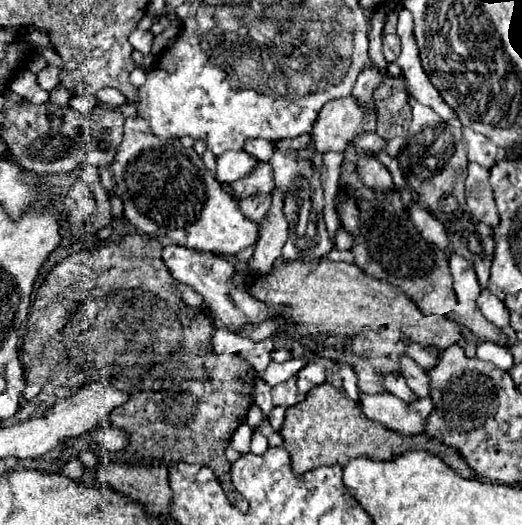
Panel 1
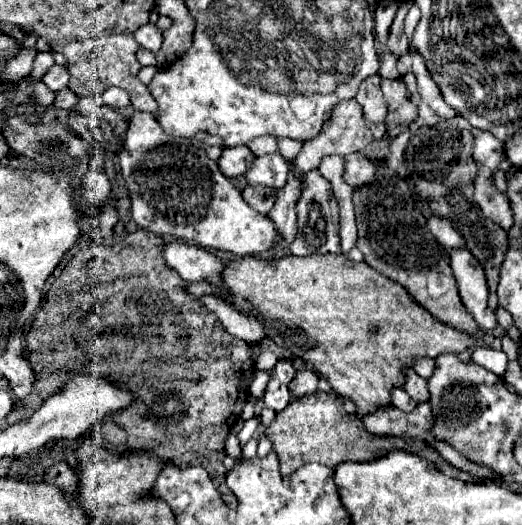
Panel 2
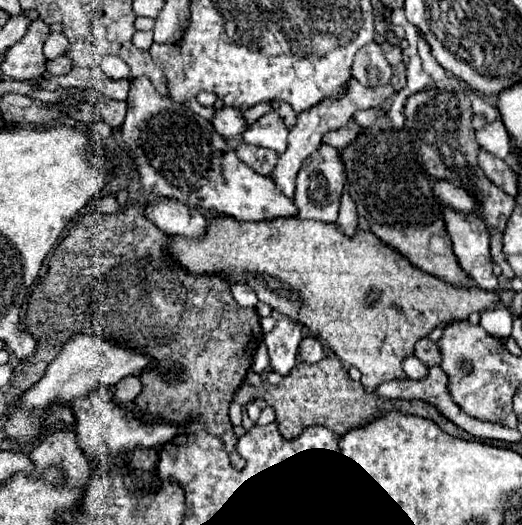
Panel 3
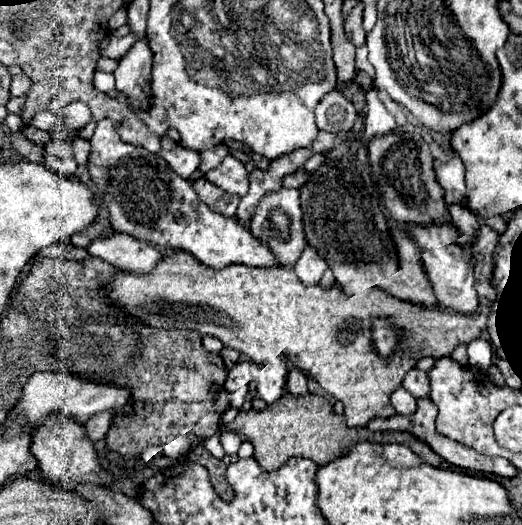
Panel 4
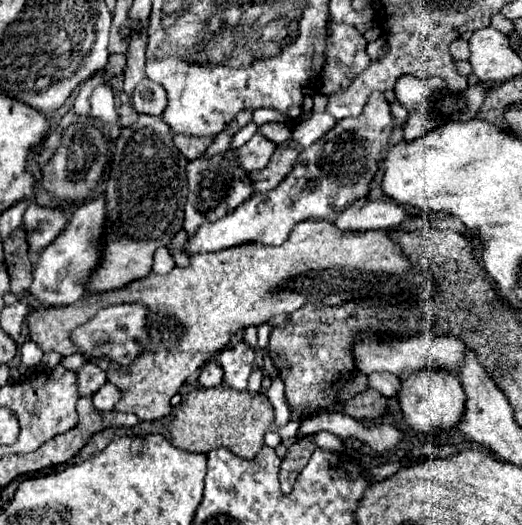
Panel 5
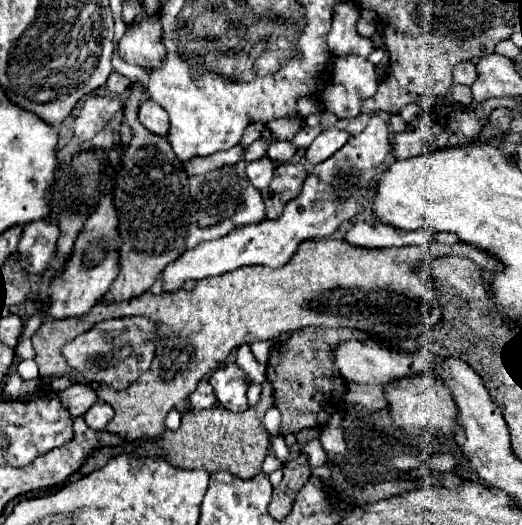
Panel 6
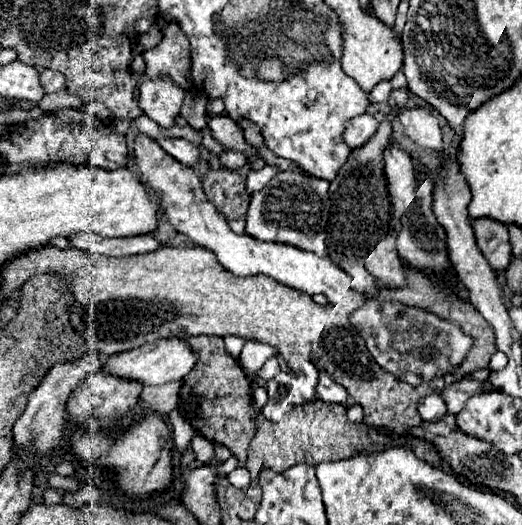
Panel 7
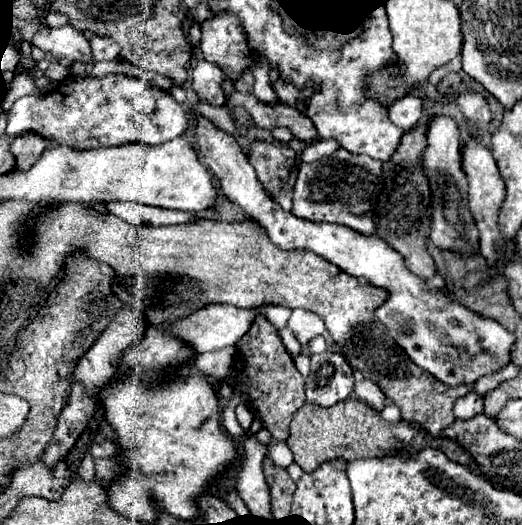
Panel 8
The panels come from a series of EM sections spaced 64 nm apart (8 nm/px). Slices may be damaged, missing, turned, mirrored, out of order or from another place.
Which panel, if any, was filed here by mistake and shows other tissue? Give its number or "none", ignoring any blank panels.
none

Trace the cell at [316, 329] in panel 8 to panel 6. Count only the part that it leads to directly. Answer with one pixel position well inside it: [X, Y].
[261, 349]

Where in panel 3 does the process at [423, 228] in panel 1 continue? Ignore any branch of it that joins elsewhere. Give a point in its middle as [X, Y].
[450, 194]

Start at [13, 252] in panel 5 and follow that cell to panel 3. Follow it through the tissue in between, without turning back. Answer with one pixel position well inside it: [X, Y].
[441, 120]

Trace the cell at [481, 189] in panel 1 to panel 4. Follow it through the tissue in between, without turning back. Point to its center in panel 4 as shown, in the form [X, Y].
[461, 216]

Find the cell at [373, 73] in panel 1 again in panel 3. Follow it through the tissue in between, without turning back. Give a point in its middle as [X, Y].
[371, 67]

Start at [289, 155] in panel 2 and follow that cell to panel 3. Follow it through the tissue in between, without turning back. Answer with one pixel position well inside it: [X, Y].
[281, 108]

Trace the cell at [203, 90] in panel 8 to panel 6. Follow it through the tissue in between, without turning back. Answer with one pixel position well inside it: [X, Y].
[352, 80]

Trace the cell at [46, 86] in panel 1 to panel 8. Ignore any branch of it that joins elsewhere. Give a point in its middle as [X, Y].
[104, 48]

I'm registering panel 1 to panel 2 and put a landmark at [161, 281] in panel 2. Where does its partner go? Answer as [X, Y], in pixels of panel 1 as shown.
[152, 283]

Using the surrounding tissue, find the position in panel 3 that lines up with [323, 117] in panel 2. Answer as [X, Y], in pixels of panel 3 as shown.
[323, 80]

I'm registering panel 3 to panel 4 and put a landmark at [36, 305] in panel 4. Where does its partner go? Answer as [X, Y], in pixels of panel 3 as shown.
[72, 263]

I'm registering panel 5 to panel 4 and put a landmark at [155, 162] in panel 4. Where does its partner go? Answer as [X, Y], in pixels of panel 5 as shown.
[328, 133]

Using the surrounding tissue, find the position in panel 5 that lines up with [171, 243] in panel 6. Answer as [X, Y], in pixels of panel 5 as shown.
[171, 225]

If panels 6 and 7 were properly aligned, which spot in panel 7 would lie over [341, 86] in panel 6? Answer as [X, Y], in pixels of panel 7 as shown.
[175, 95]

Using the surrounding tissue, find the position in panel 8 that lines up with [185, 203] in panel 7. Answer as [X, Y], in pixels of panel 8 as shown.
[235, 177]

